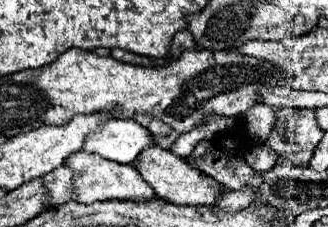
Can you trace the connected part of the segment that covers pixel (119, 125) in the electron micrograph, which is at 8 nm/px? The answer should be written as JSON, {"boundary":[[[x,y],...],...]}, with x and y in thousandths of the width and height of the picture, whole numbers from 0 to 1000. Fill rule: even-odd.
{"boundary":[[[338,524],[296,586],[277,586],[271,612],[259,612],[253,656],[332,709],[399,727],[418,683],[460,639],[473,639],[466,604],[418,533]]]}

